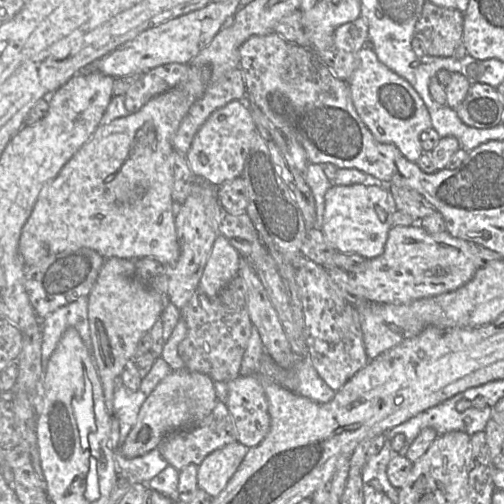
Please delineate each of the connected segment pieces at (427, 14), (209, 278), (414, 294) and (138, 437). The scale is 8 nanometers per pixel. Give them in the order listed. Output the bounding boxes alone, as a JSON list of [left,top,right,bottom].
[[414,1,463,57],[198,235,240,297],[350,225,481,304],[122,368,217,458]]

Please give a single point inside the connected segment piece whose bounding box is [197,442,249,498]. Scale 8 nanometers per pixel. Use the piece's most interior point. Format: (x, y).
(215, 471)

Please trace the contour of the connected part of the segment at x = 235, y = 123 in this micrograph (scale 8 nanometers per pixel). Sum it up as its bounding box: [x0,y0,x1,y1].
[187,100,257,187]

